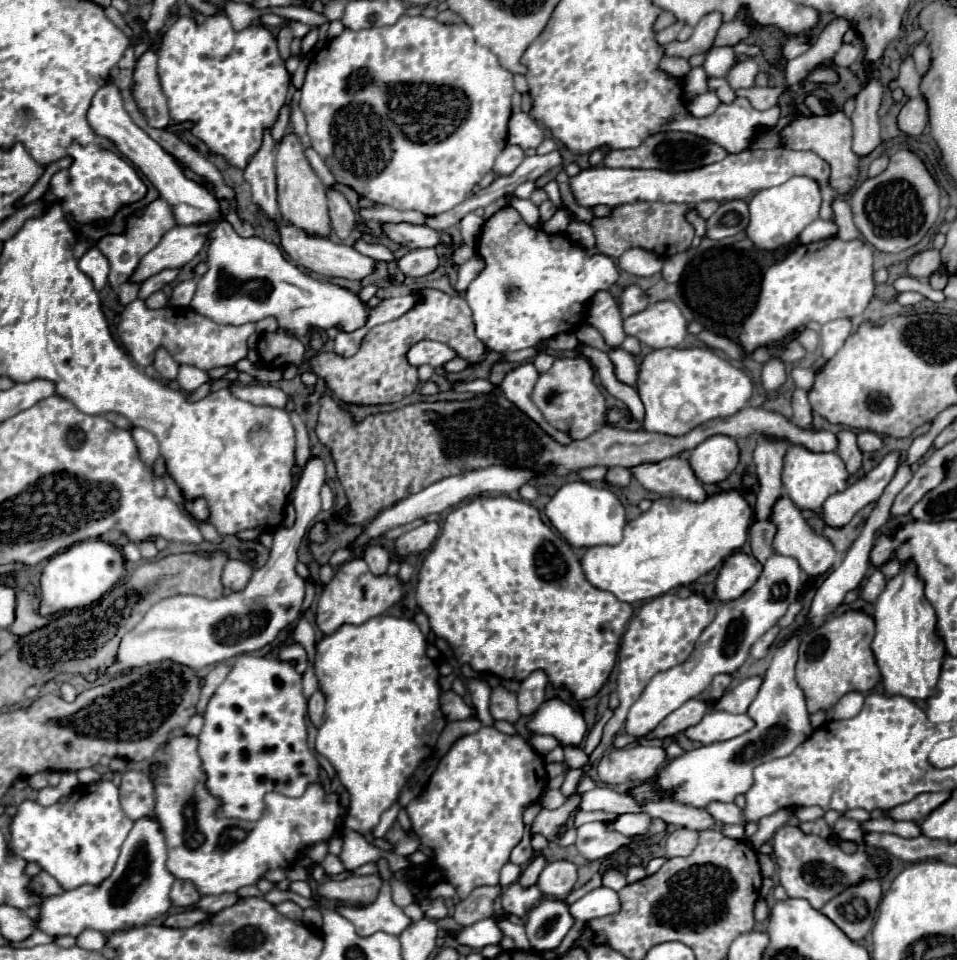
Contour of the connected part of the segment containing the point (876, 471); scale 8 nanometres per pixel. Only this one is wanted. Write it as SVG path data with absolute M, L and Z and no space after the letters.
M890 452L868 474L858 478L846 490L830 496L826 500L826 504L822 504L822 508L820 508L820 516L822 516L824 524L830 528L842 528L866 504L878 502L884 488L894 478L894 474L898 470L898 462L900 462L900 452Z

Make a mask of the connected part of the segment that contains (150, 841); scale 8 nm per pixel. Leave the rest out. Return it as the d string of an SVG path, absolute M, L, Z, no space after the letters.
M156 818L136 820L112 876L98 886L86 884L58 896L48 896L40 904L40 920L34 928L50 936L78 936L86 928L112 934L160 920L172 908L170 888L176 880L166 868L166 856L166 836L160 822Z

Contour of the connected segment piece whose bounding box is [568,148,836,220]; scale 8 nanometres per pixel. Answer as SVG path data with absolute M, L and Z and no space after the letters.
M788 148L774 150L748 150L740 154L728 154L722 162L690 170L690 172L664 172L664 170L626 170L626 168L588 168L568 180L570 190L576 198L578 206L594 208L594 206L618 206L630 204L636 200L646 202L684 202L696 204L702 200L744 200L758 190L780 186L792 176L810 176L822 188L822 208L820 218L832 220L832 202L836 192L830 188L830 166L816 152L800 152Z

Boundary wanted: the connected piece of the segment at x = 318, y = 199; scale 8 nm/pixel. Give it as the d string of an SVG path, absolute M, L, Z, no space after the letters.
M294 134L284 136L282 142L276 146L276 178L278 178L278 208L282 218L310 236L328 238L330 216L326 204L326 186L308 164L304 156L304 146Z

